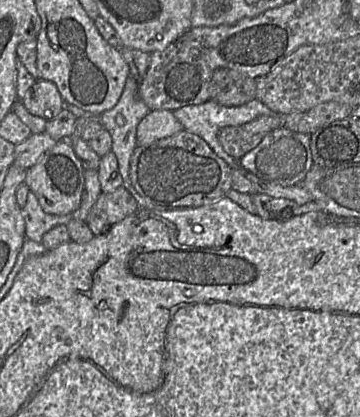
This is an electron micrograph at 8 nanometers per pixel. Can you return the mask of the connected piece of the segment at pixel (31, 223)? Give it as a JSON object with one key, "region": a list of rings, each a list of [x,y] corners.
{"region":[[[31,191],[28,193],[26,205],[22,208],[22,216],[25,221],[26,239],[38,243],[52,228],[57,225],[67,225],[73,219],[72,214],[58,216],[45,213]]]}

